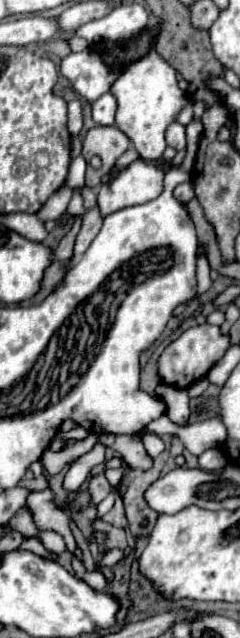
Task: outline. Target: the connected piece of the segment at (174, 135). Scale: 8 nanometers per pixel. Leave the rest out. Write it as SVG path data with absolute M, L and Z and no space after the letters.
M173 122L165 132L165 140L167 140L167 146L175 150L183 150L185 148L185 126L179 122Z

